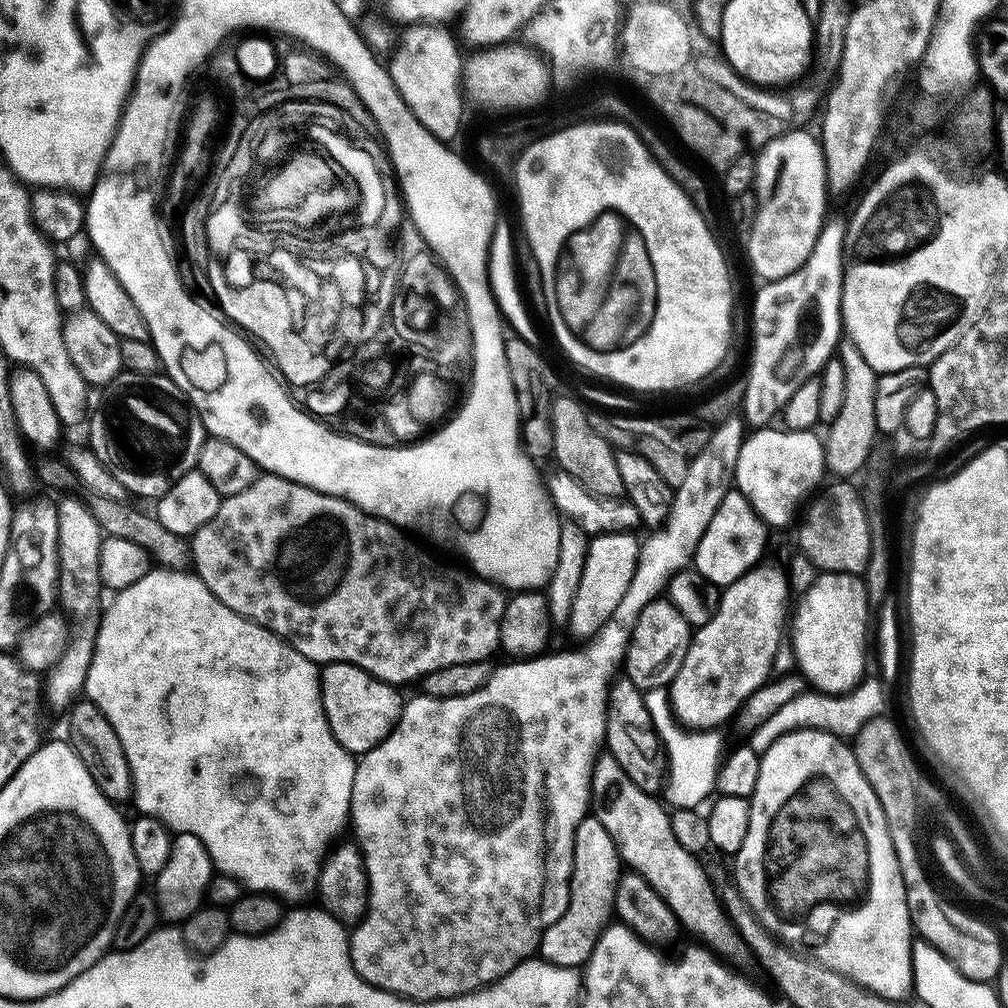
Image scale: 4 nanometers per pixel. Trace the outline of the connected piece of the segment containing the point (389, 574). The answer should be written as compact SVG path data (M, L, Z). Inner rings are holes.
M260 474L257 475L254 483L246 490L242 490L242 494L223 497L218 506L218 514L214 514L214 518L210 518L210 522L206 522L206 526L202 526L197 532L192 533L190 558L200 581L223 604L230 606L230 610L242 614L248 620L254 621L255 624L268 628L281 640L292 644L294 650L298 650L303 656L313 660L317 666L353 664L366 670L372 676L386 681L387 684L401 686L400 684L408 684L411 680L419 681L421 678L428 677L440 668L481 663L494 650L497 651L501 618L507 604L505 591L499 585L484 580L467 569L460 570L422 552L416 545L408 544L407 538L409 539L395 524L388 520L379 520L378 517L364 512L357 504L352 504L340 496L319 492L304 484L287 480L284 476Z

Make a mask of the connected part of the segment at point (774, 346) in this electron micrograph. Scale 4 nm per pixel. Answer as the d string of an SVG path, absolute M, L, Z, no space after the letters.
M825 219L823 228L818 234L818 242L814 242L814 250L810 250L810 258L806 258L806 262L798 270L794 270L794 274L786 274L786 278L778 278L771 282L765 283L764 288L760 288L756 292L756 301L752 304L752 336L756 341L753 342L752 348L752 365L748 368L748 380L743 381L744 385L744 402L742 405L742 419L749 429L759 429L773 423L783 413L784 407L790 402L790 398L799 388L803 388L823 369L829 360L833 359L834 353L837 351L838 345L842 339L842 321L840 319L840 299L842 298L842 286L844 285L844 269L846 267L846 249L844 246L844 233L846 224L843 219L832 220Z

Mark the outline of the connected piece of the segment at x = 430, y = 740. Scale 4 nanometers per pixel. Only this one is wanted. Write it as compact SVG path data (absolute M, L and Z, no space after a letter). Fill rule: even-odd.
M665 524L661 529L653 531L648 534L648 538L644 538L640 545L640 558L636 564L634 578L630 580L630 586L626 588L626 594L622 602L618 602L618 610L614 610L614 614L605 622L604 625L596 631L596 635L587 641L585 648L580 648L577 652L552 652L549 656L547 654L540 654L535 658L522 658L517 662L510 662L505 668L500 668L496 673L491 673L487 679L484 687L479 688L476 692L467 692L465 696L426 696L417 694L413 700L409 699L404 705L400 721L394 726L394 730L387 736L378 746L374 746L370 751L363 753L359 757L356 765L356 773L354 774L354 786L352 787L352 811L350 813L350 822L356 826L356 834L358 839L358 847L364 853L364 868L368 871L368 910L364 913L364 917L351 929L350 939L348 941L348 949L350 950L350 958L354 970L360 977L368 984L373 984L375 988L381 988L384 992L392 992L395 996L402 996L406 1000L415 1000L417 1002L427 1002L429 1000L449 1000L455 996L465 996L468 992L477 992L479 988L486 988L490 984L495 984L506 974L510 974L510 970L514 970L523 960L531 960L537 955L540 939L542 934L550 926L554 926L554 922L558 922L558 918L562 918L562 914L568 905L570 898L570 882L572 881L572 847L574 846L574 834L578 830L578 826L583 822L584 817L589 815L590 801L592 800L592 766L596 761L598 753L601 751L604 744L604 727L606 726L606 718L608 717L608 686L614 678L612 670L616 664L617 666L624 663L624 651L628 649L628 639L634 630L634 622L638 622L638 614L642 614L644 604L640 602L647 602L649 600L657 599L661 595L662 587L667 585L669 578L675 572L683 572L693 563L696 554L697 537L690 526L680 526L680 524ZM631 600L640 600L633 608L629 602Z

